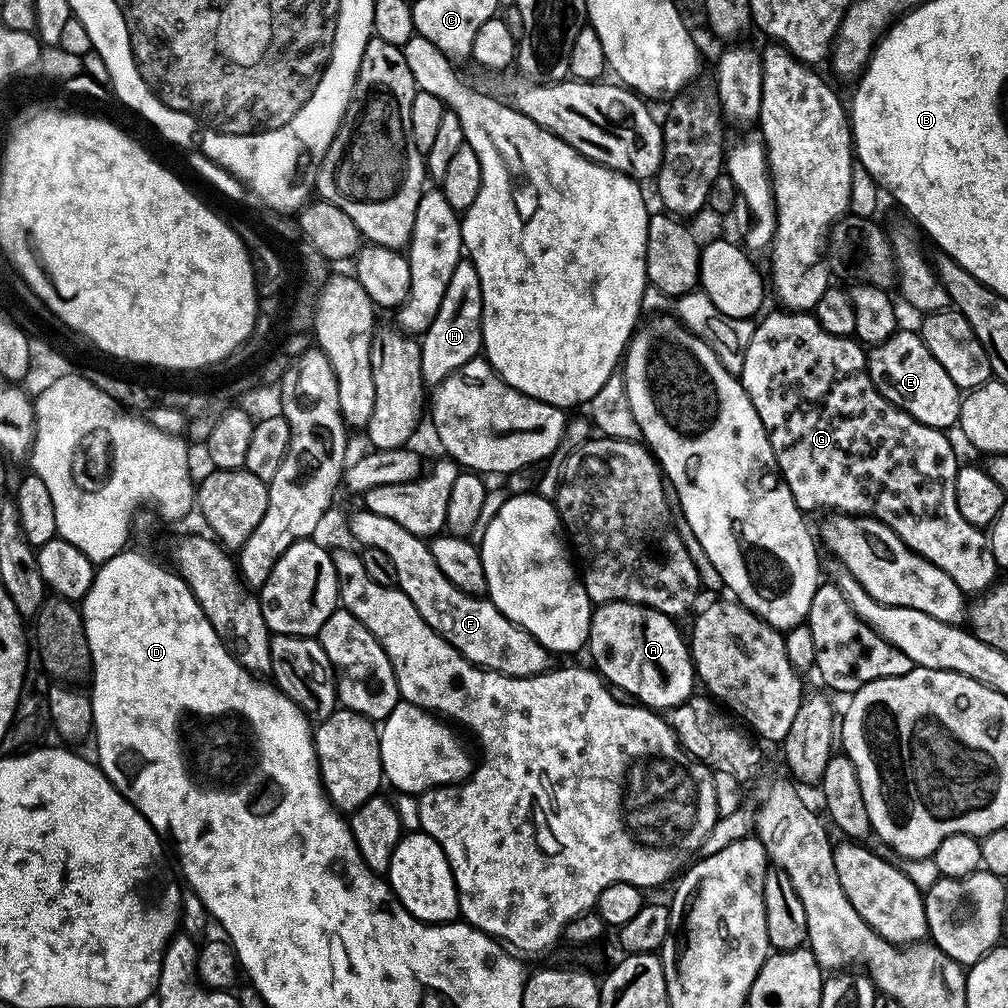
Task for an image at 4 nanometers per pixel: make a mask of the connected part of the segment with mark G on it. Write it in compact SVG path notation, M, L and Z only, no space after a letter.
M779 310L780 312L770 313L762 322L756 324L754 334L751 335L750 343L746 348L746 358L739 374L739 382L746 390L750 402L754 402L754 410L758 410L758 418L762 418L762 426L768 435L770 446L776 455L775 467L781 476L784 477L786 486L790 494L794 494L794 502L800 507L801 512L811 514L815 508L829 508L827 511L832 514L847 514L849 516L875 516L910 550L914 550L923 560L928 560L938 570L950 574L954 582L966 594L983 594L997 583L998 569L996 559L992 549L988 547L988 537L979 528L975 528L966 518L962 518L962 513L958 510L958 498L956 497L956 452L952 449L952 444L948 441L949 433L939 428L931 428L918 418L903 412L901 408L896 408L870 382L868 377L868 358L865 347L853 337L836 336L826 333L821 324L816 320L813 313L793 312L791 310Z

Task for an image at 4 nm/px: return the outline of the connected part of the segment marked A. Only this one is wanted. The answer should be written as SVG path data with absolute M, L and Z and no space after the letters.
M615 600L609 604L598 604L592 610L586 652L592 655L591 663L595 671L599 672L613 689L621 693L629 692L632 695L629 697L643 707L653 710L673 710L691 699L694 695L692 687L697 687L698 684L689 641L685 633L683 636L676 629L676 624L677 621L673 617L641 604L631 604L621 600Z

